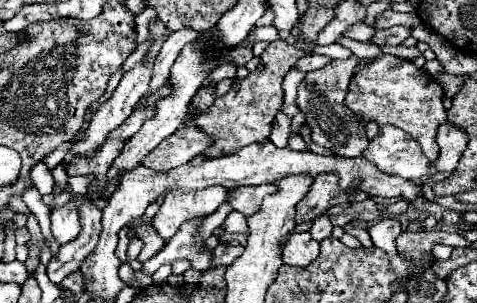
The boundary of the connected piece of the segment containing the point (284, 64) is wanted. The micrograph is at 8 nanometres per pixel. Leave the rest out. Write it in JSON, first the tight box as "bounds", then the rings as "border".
{"bounds":[197,41,313,159],"border":[[[285,41],[269,43],[267,49],[259,57],[263,69],[249,71],[249,75],[245,79],[235,79],[233,89],[229,89],[229,93],[225,93],[225,95],[217,97],[215,105],[209,107],[209,111],[197,119],[197,125],[201,125],[201,129],[207,131],[207,135],[215,139],[213,147],[209,151],[205,151],[203,155],[213,159],[213,157],[235,153],[237,149],[241,149],[249,143],[267,139],[271,135],[271,123],[275,119],[275,113],[279,111],[279,107],[283,103],[281,81],[283,81],[285,73],[305,55],[313,55],[313,51],[299,49]]]}

